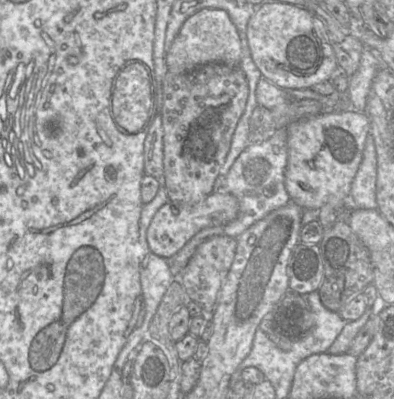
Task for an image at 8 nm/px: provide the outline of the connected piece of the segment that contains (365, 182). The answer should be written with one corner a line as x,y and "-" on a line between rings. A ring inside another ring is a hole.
368,134
361,164
352,181
349,202
359,209
377,210
377,160
373,137

